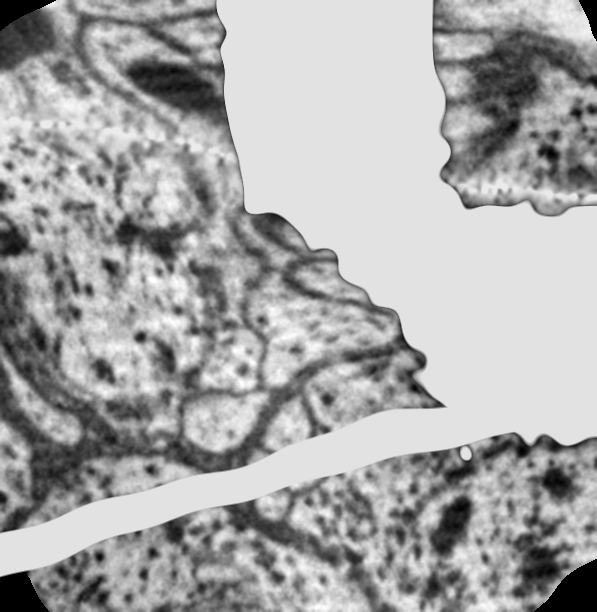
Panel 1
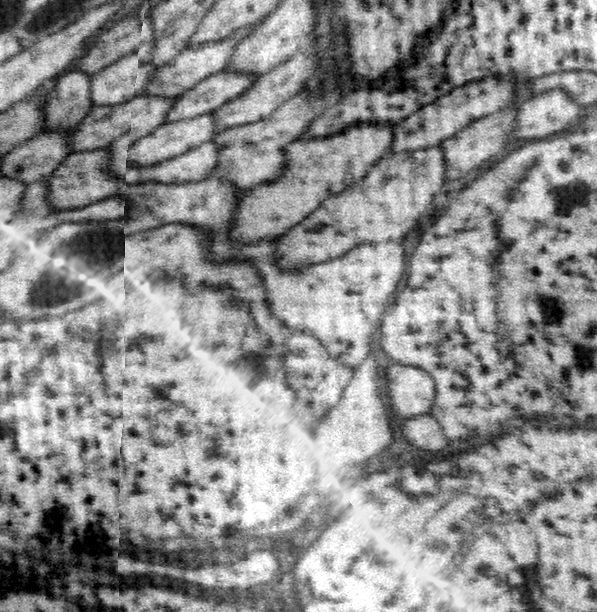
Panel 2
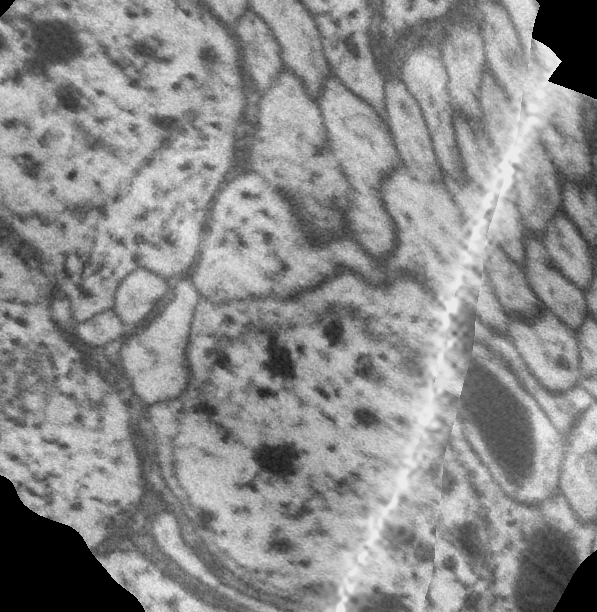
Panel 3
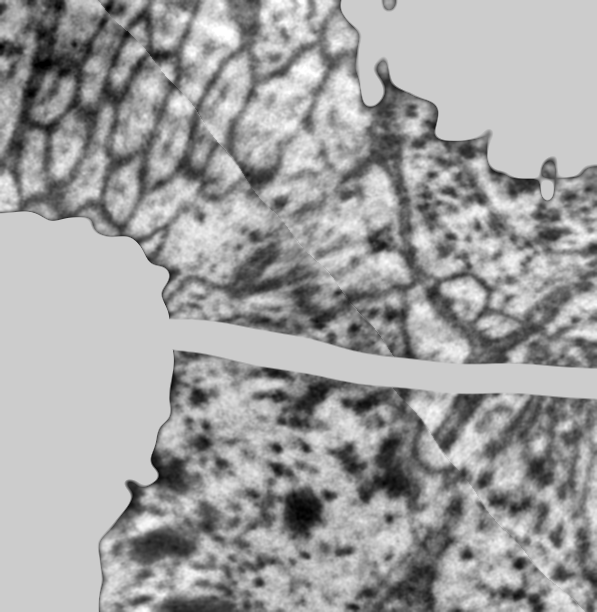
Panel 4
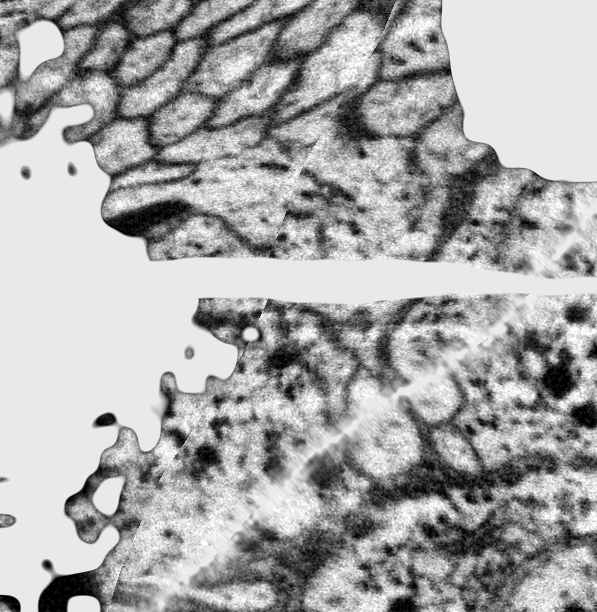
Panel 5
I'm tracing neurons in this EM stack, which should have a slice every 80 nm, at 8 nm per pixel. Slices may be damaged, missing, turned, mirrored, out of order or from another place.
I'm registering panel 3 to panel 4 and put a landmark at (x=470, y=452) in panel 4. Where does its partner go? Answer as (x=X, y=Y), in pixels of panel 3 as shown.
(x=97, y=409)

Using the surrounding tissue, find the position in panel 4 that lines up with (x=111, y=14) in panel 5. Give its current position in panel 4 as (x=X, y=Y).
(x=23, y=109)

